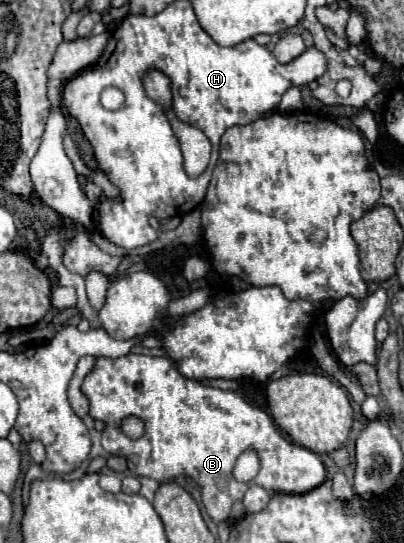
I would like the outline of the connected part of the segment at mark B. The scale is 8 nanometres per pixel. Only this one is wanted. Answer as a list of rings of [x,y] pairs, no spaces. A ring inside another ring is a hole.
[[[127,354],[121,358],[97,358],[95,368],[87,374],[81,392],[89,400],[89,414],[95,420],[107,422],[107,428],[101,436],[101,446],[117,456],[125,456],[129,470],[137,476],[147,476],[157,482],[167,480],[167,476],[191,476],[201,486],[201,502],[215,524],[229,518],[233,502],[241,500],[249,484],[237,482],[233,478],[233,466],[241,452],[255,450],[259,456],[259,474],[253,478],[253,484],[263,486],[271,492],[283,494],[303,494],[325,482],[325,466],[319,454],[291,442],[273,418],[251,404],[247,404],[239,394],[231,390],[222,390],[199,384],[185,378],[165,356],[145,356],[145,354]],[[125,416],[137,416],[145,422],[145,434],[139,440],[131,440],[119,432],[119,424]]]

